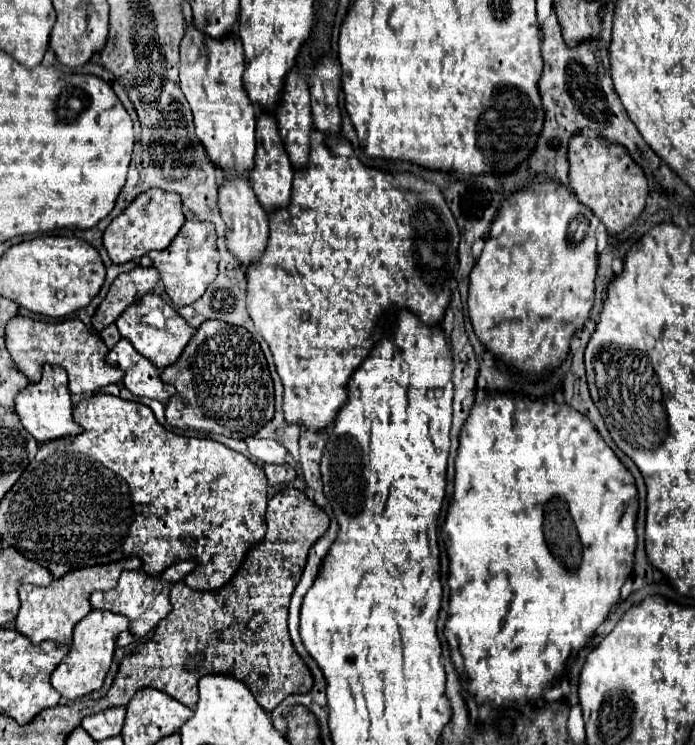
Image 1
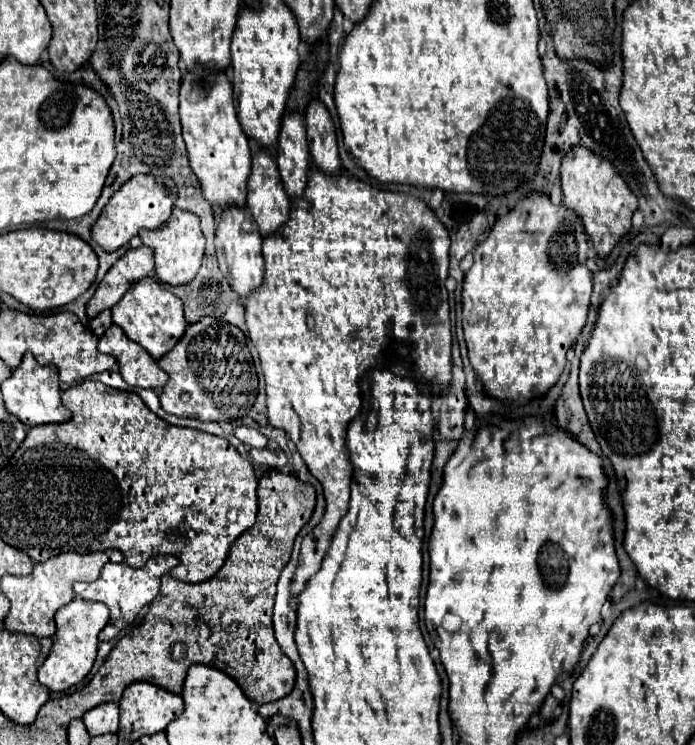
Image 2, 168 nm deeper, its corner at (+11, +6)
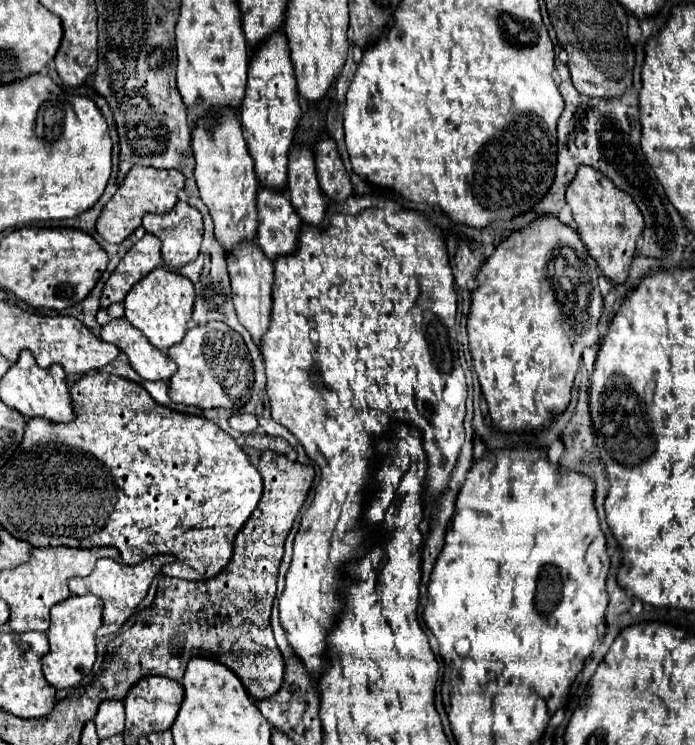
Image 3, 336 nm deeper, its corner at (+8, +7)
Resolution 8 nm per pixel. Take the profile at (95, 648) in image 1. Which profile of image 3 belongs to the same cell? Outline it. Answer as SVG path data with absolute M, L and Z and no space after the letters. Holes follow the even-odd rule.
M69 596L51 608L51 626L47 630L49 652L43 656L43 674L57 690L81 682L95 664L95 632L103 622L103 600L97 596Z

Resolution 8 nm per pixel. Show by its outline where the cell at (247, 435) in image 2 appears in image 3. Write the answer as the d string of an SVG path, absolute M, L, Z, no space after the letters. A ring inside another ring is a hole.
M235 412L229 418L229 426L241 434L253 434L257 430L257 418L253 414L245 414L245 412Z

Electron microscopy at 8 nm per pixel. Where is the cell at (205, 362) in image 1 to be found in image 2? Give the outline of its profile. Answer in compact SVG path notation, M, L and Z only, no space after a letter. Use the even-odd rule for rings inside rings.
M202 317L200 321L188 325L186 333L180 337L180 341L174 345L174 349L170 353L166 353L158 361L158 365L160 365L160 369L164 369L170 375L168 383L164 385L164 393L160 395L160 403L162 403L162 409L172 415L194 417L194 419L216 421L216 423L228 421L234 427L240 427L240 425L246 425L246 417L260 397L258 375L254 369L252 355L246 347L246 335L238 327L228 325L216 317Z

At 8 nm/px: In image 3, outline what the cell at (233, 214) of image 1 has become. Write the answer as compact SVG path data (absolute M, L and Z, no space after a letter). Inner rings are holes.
M239 244L235 252L227 256L229 276L231 276L231 288L233 288L233 304L239 316L239 322L249 330L253 342L261 346L263 336L269 330L269 318L271 318L271 286L273 286L273 264L267 260L267 256L261 252L257 244Z

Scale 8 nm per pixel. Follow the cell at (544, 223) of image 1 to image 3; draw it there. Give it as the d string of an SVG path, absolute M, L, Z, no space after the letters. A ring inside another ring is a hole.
M541 216L525 230L513 232L497 244L477 278L479 288L471 296L467 320L469 352L487 400L493 428L507 434L539 432L567 410L583 348L595 346L599 340L597 324L603 312L603 298L597 286L597 262L589 256L575 230L553 216Z

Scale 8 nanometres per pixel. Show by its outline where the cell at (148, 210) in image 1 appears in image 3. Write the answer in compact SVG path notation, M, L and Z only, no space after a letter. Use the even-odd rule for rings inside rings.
M133 166L119 190L113 194L113 198L105 204L99 220L97 220L97 232L113 244L123 242L127 236L135 232L135 228L141 226L141 218L147 212L171 212L177 204L177 192L183 188L185 176L179 170L159 170L151 166Z

